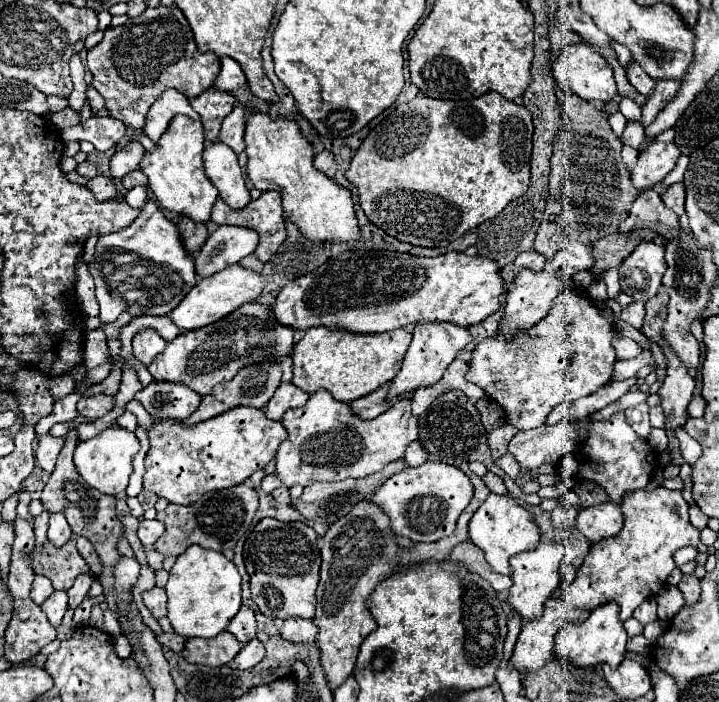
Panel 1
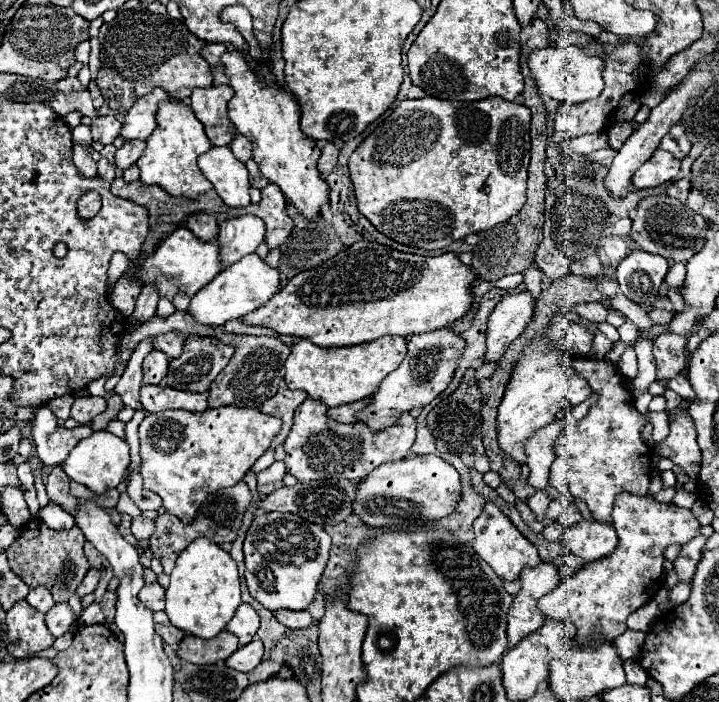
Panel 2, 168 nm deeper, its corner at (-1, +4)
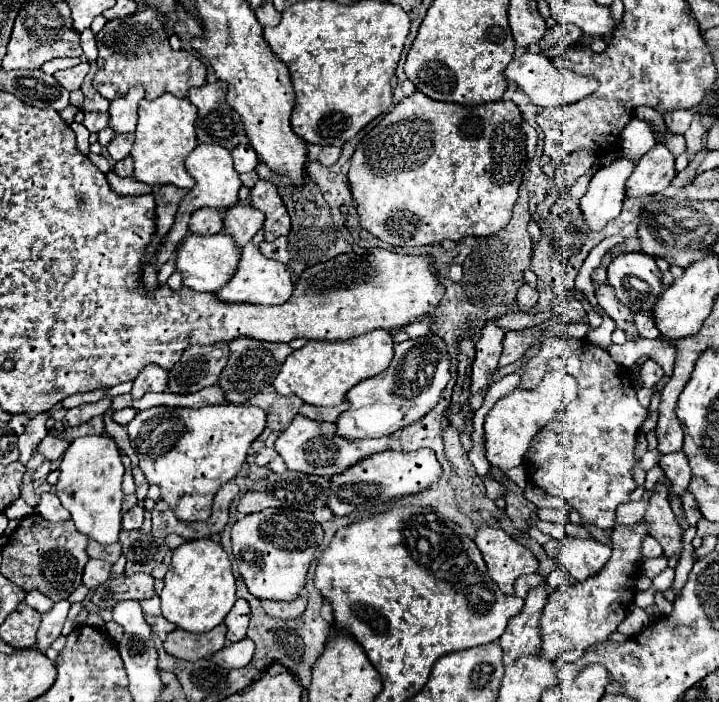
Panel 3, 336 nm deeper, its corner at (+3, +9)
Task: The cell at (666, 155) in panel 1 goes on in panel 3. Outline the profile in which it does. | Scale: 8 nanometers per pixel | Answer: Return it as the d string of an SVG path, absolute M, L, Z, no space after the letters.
M656 143L638 163L634 173L626 181L628 197L646 197L662 193L674 179L674 155L660 143Z

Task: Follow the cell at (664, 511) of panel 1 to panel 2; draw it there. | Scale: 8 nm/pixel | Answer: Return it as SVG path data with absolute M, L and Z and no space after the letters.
M620 494L620 498L616 498L614 502L612 524L618 532L618 546L614 554L602 558L600 562L592 562L592 566L582 566L572 578L560 580L550 594L544 594L544 598L538 600L538 608L544 614L544 618L560 620L576 628L576 642L582 646L590 644L596 648L602 642L612 642L616 636L620 636L626 630L626 618L634 610L650 602L662 586L660 574L664 564L664 548L670 544L682 546L684 542L688 542L688 538L700 534L700 524L690 510L678 508L674 504L658 504L652 496L636 498L632 494Z

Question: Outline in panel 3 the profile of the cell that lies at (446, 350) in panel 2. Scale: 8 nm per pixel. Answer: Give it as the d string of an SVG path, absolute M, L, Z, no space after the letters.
M428 333L398 343L394 351L394 359L384 373L366 379L348 391L350 409L338 417L336 435L346 439L384 437L418 421L438 403L442 389L450 381L450 355L444 339Z

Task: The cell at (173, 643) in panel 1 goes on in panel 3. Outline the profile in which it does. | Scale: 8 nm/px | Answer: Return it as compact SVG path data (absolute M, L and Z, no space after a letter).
M148 615L146 621L152 625L152 631L158 633L160 637L166 637L168 633L172 633L176 629L176 625L172 625L170 621L166 621L164 617L152 617L152 615Z

